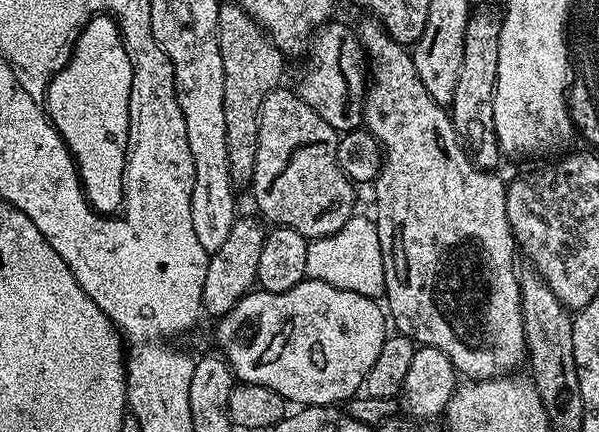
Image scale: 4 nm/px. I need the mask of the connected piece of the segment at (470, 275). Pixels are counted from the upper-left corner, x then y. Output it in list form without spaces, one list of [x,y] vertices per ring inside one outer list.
[[[369,21],[363,27],[360,27],[360,38],[362,41],[362,48],[366,51],[366,57],[368,60],[368,90],[366,92],[366,113],[364,116],[365,130],[371,131],[378,139],[378,142],[382,144],[384,148],[384,154],[382,156],[382,168],[378,174],[377,179],[372,184],[372,190],[374,190],[374,212],[372,212],[372,218],[376,226],[378,226],[378,236],[380,237],[380,249],[382,250],[382,256],[384,257],[384,285],[386,286],[384,292],[384,303],[388,308],[389,318],[392,320],[392,327],[399,335],[406,335],[408,338],[413,339],[415,344],[424,347],[435,347],[440,349],[440,353],[444,353],[452,361],[454,370],[458,372],[459,376],[465,377],[470,381],[477,381],[479,379],[500,379],[509,376],[518,366],[527,362],[528,356],[526,353],[526,333],[524,327],[524,313],[522,312],[522,298],[520,297],[520,285],[518,284],[518,277],[520,274],[519,268],[514,268],[514,251],[516,255],[516,244],[514,241],[514,235],[510,231],[510,222],[508,221],[508,209],[506,208],[506,188],[507,184],[502,183],[502,179],[490,169],[483,169],[475,165],[470,159],[469,154],[465,147],[462,146],[461,139],[458,138],[458,130],[454,128],[454,120],[450,117],[450,112],[447,108],[440,106],[436,101],[432,101],[432,97],[428,97],[428,89],[424,89],[424,81],[420,81],[420,73],[416,73],[416,65],[414,64],[414,56],[403,44],[398,43],[395,39],[382,28],[381,23],[377,21]]]

